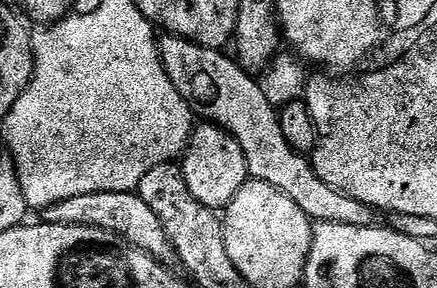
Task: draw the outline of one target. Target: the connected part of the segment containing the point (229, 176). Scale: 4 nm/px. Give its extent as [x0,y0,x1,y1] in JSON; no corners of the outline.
[183,124,250,212]

